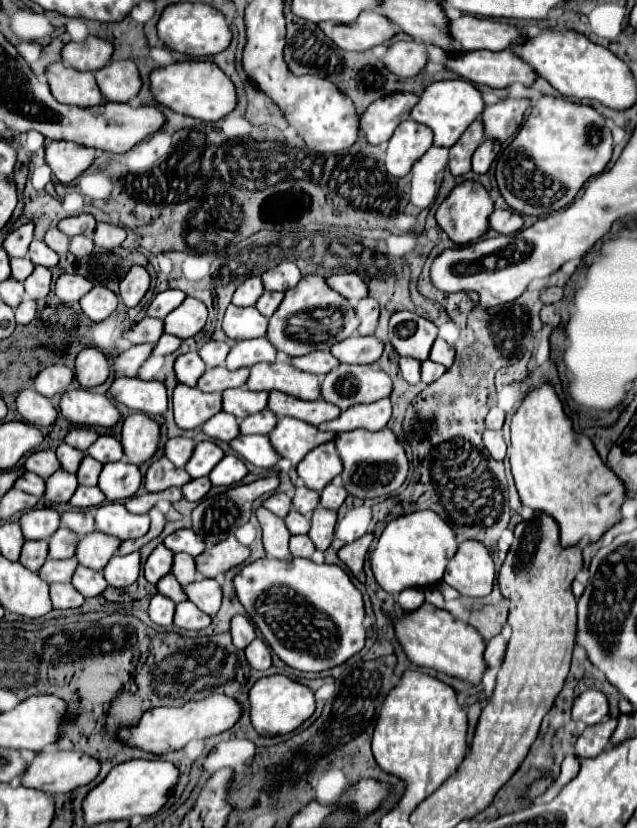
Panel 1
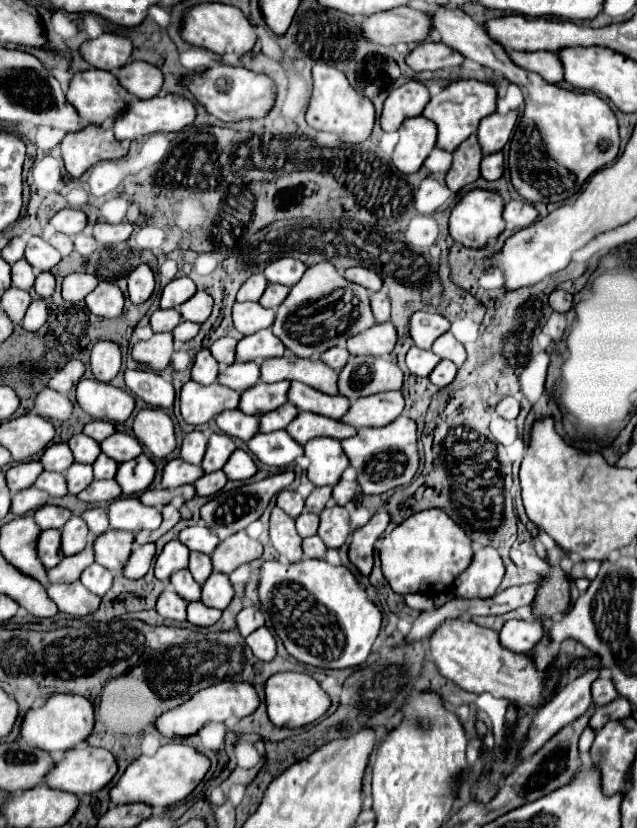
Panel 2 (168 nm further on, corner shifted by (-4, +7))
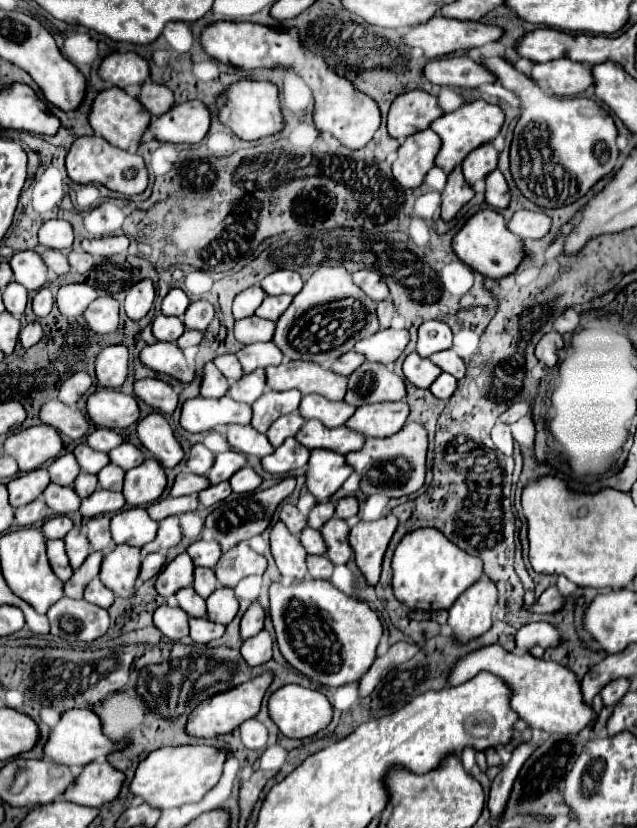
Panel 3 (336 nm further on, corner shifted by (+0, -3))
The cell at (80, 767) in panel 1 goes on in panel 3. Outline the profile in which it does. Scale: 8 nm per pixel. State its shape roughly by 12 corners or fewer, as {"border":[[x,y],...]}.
{"border":[[108,760],[84,766],[62,798],[100,808],[118,798],[124,772]]}

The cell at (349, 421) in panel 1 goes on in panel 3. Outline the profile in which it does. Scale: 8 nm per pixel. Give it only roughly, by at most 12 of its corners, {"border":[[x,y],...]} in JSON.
{"border":[[404,400],[365,404],[346,426],[386,438],[402,430]]}

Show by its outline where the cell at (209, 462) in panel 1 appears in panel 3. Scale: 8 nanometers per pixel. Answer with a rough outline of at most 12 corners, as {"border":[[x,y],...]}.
{"border":[[234,450],[216,456],[208,480],[220,484],[246,466],[246,456]]}

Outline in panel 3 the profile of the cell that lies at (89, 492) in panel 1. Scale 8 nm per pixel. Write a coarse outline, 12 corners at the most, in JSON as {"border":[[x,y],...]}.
{"border":[[98,488],[82,500],[80,514],[116,514],[126,506],[122,492]]}

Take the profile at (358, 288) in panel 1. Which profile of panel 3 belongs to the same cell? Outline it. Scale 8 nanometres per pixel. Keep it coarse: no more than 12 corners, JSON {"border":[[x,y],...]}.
{"border":[[374,270],[352,274],[374,302],[388,296],[388,286]]}

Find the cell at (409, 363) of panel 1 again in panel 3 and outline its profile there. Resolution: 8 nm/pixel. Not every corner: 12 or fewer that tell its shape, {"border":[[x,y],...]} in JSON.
{"border":[[418,352],[404,360],[404,376],[420,388],[430,384],[442,370]]}

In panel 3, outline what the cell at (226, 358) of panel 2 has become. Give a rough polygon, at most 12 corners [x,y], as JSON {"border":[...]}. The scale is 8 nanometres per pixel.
{"border":[[234,354],[214,360],[230,382],[244,376],[242,366]]}

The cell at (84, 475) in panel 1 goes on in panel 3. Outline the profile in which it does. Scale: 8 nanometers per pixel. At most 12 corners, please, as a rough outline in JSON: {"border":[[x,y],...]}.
{"border":[[108,464],[98,472],[104,490],[122,490],[124,470]]}

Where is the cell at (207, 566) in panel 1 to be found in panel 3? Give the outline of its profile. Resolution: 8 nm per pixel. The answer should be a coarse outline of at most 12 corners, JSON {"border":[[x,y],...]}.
{"border":[[248,542],[224,552],[214,572],[220,586],[266,572]]}

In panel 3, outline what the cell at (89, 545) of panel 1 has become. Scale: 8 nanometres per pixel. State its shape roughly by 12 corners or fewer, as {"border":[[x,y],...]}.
{"border":[[116,546],[100,580],[120,598],[134,596],[142,550]]}

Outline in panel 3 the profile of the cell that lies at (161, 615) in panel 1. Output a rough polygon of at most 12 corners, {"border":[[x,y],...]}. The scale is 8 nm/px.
{"border":[[174,604],[154,612],[154,626],[168,640],[188,636],[188,614]]}

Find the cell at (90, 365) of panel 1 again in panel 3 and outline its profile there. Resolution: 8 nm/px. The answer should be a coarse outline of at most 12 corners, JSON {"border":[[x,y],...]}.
{"border":[[104,348],[96,358],[96,378],[120,388],[128,376],[128,348]]}

